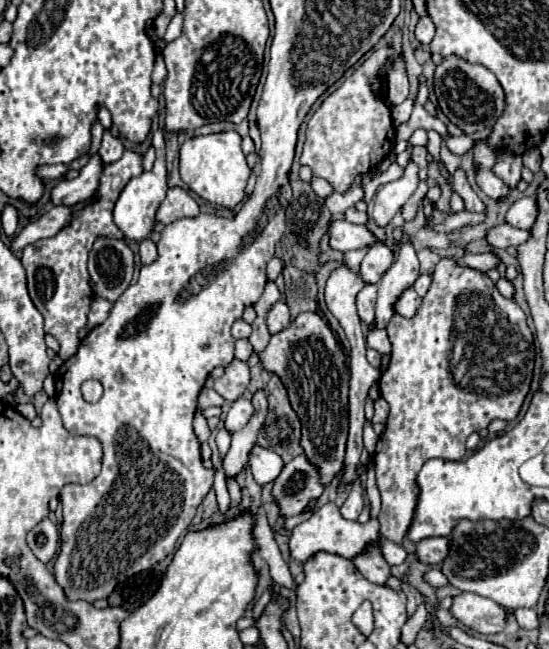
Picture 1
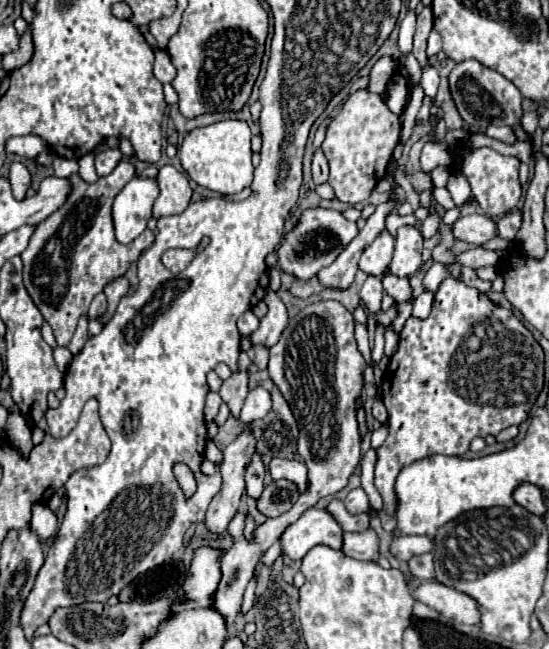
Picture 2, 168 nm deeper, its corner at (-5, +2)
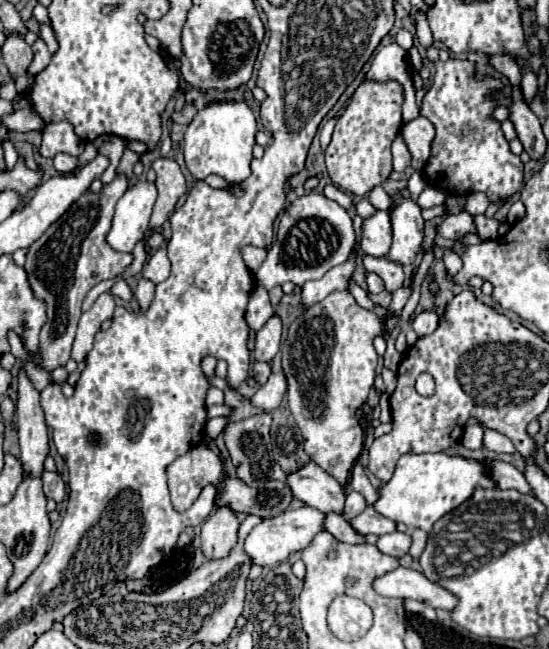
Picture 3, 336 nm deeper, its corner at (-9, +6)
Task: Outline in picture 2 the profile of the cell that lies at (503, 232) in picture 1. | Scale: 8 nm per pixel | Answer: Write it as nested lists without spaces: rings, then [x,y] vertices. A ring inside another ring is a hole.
[[[470,214],[462,216],[454,222],[452,234],[456,240],[472,242],[472,244],[486,244],[488,240],[498,236],[496,222],[484,214]]]

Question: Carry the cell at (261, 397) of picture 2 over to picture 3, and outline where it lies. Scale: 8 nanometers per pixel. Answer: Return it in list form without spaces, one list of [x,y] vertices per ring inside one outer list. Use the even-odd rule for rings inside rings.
[[[284,372],[272,374],[264,386],[258,388],[258,392],[252,396],[252,404],[264,412],[272,412],[280,406],[284,394],[288,390],[288,382]]]

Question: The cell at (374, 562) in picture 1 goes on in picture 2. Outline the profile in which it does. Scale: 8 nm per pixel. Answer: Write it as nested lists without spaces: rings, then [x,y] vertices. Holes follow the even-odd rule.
[[[368,528],[358,534],[344,534],[344,546],[342,552],[350,558],[362,560],[362,562],[378,562],[380,548],[378,548],[378,534],[374,528]]]

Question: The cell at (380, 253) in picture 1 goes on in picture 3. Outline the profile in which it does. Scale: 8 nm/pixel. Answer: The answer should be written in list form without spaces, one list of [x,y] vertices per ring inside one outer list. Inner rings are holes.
[[[376,210],[370,218],[362,224],[360,234],[360,248],[370,256],[386,256],[392,244],[392,226],[390,214],[384,210]]]

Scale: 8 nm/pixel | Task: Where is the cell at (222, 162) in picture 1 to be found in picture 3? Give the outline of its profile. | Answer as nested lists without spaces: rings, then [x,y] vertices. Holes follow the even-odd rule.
[[[238,100],[206,104],[184,134],[184,162],[194,180],[218,174],[228,182],[240,182],[250,176],[250,160],[255,145],[256,119],[252,110]]]

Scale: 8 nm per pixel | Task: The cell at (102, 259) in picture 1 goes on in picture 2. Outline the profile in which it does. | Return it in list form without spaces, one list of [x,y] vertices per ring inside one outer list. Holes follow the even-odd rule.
[[[118,276],[118,278],[114,278],[114,280],[104,288],[104,294],[106,294],[106,298],[108,298],[108,312],[100,318],[102,324],[108,322],[108,320],[114,316],[116,306],[118,306],[118,302],[120,302],[120,298],[128,292],[128,288],[130,288],[130,282],[126,280],[126,276]]]

